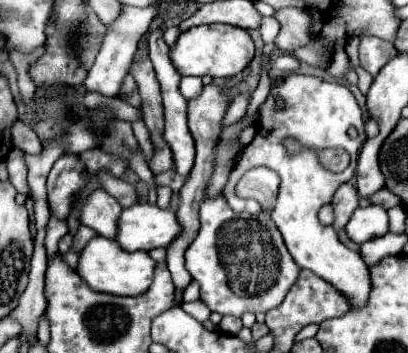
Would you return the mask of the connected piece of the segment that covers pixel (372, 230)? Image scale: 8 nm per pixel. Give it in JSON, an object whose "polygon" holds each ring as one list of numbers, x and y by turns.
{"polygon":[[379,205,359,207,347,223,349,239,359,245,365,241,371,241,375,237,383,237,387,231,389,231,387,211]]}

